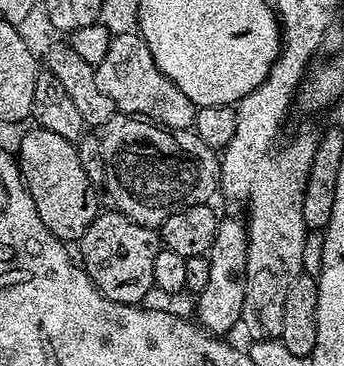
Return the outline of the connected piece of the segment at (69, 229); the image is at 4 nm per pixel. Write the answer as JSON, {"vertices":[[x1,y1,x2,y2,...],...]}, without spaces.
{"vertices":[[31,129,20,138,20,177,34,200,34,208,38,208,38,216,42,216,42,224,46,224,48,231,61,242,75,243,97,216,97,187,82,168,75,142,58,136,58,132]]}

